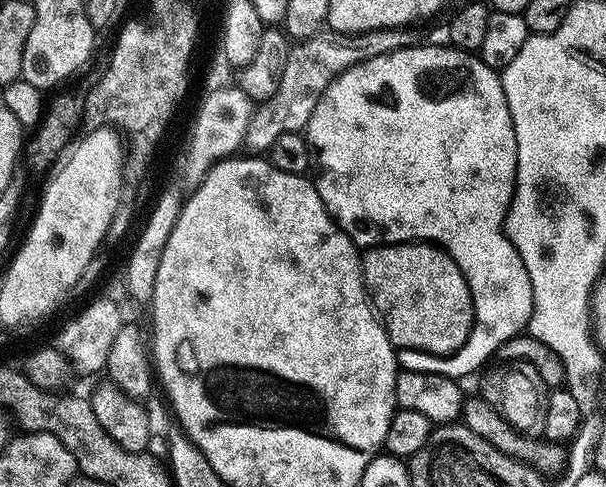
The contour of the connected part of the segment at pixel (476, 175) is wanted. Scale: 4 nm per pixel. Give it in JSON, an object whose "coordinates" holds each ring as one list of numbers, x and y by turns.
{"coordinates":[[407,45,392,53,383,55,371,54,364,62,348,69,320,97,312,117,306,122,304,134,310,145,313,158,322,166,322,172,316,178,316,186,320,193,320,201,328,209,328,213,336,221,338,228,351,239,359,249,383,247,386,244,409,243,421,241,434,244,451,255,452,260,460,267,464,280,471,291,474,302,474,327,466,343,461,345,452,355,441,357,430,355,424,351,399,350,398,366,404,371,422,371,425,375,447,375,455,381,462,381,465,375,473,371,481,372,486,362,497,356,500,348,512,338,521,336,529,328,534,298,532,297,532,281,528,281,528,269,524,269,524,261,520,261,520,253,512,245,505,233,506,214,514,196,514,178,516,177,516,133,512,125,512,117,508,113,508,101,504,97,504,89,499,72,491,69,477,54,469,51,458,51,455,47,413,47]]}

